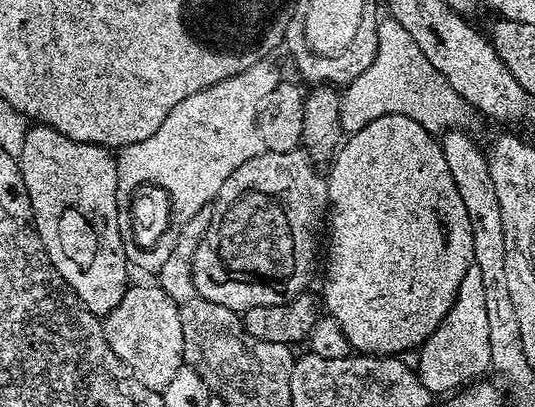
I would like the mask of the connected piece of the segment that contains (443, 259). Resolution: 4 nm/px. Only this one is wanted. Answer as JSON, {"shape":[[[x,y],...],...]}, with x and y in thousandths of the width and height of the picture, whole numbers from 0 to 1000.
{"shape":[[[716,283],[708,292],[686,302],[686,312],[679,312],[679,322],[650,329],[649,344],[632,364],[615,410],[615,425],[611,415],[615,634],[607,641],[606,767],[622,779],[626,794],[634,794],[634,803],[641,808],[641,823],[649,823],[654,860],[699,877],[757,872],[763,857],[778,860],[817,811],[821,794],[836,774],[836,764],[843,764],[850,725],[858,715],[858,695],[865,695],[865,676],[873,676],[873,656],[884,651],[880,548],[873,541],[865,489],[858,489],[850,440],[843,440],[843,410],[836,410],[836,391],[824,369],[822,344],[811,329],[800,327],[783,302],[776,302],[776,292],[761,292],[761,283]]]}

